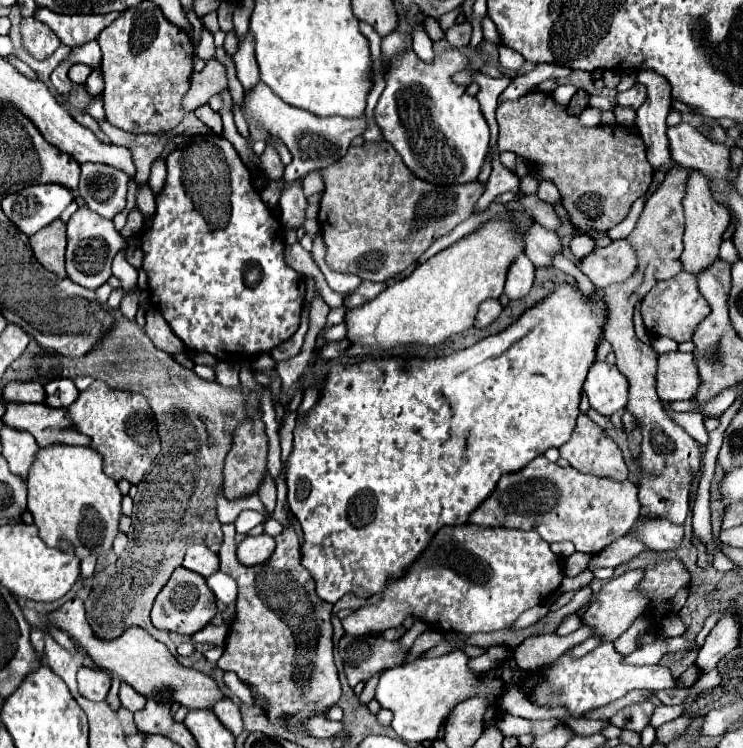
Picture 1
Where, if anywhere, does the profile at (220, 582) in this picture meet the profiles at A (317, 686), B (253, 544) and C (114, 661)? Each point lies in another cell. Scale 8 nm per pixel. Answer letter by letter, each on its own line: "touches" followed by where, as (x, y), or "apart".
A: touches (235, 582)
B: apart
C: apart

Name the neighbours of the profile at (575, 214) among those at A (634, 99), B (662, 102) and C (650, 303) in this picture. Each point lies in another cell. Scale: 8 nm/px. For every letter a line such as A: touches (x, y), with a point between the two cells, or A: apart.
A: apart
B: touches (646, 152)
C: apart

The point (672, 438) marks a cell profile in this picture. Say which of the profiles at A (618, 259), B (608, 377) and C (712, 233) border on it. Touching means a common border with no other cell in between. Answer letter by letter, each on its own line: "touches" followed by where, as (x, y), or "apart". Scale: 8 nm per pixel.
A: touches (634, 270)
B: touches (626, 381)
C: touches (684, 221)

